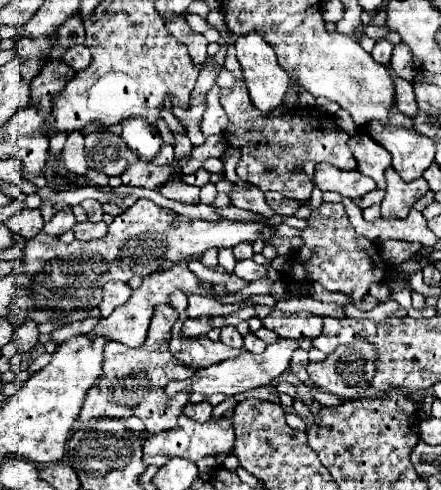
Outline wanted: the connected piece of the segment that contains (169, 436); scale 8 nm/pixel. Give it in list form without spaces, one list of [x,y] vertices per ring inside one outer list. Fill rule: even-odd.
[[[184,414],[178,418],[178,424],[176,428],[170,428],[166,432],[160,432],[160,434],[152,434],[146,442],[144,442],[144,464],[156,464],[156,466],[164,466],[168,460],[172,460],[174,456],[176,458],[184,458],[184,460],[192,460],[192,462],[198,462],[202,458],[208,458],[208,456],[222,456],[222,454],[228,454],[232,452],[232,446],[234,446],[234,426],[232,426],[232,420],[226,418],[226,416],[220,416],[216,420],[208,420],[204,424],[200,422],[194,422],[194,420],[188,420]]]

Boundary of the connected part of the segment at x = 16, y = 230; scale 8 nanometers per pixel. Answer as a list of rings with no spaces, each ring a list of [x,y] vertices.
[[[24,208],[24,210],[14,212],[14,214],[4,222],[4,226],[6,226],[12,234],[20,234],[22,238],[30,240],[30,238],[34,238],[34,236],[42,230],[44,220],[42,220],[40,210]]]

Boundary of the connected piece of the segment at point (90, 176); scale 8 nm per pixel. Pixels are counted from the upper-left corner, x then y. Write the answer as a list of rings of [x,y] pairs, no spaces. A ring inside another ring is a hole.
[[[88,169],[85,180],[94,186],[106,186],[109,182],[109,177],[98,170]]]

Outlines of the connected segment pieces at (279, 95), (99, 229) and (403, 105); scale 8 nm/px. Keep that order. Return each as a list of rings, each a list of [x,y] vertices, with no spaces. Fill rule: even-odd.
[[[250,32],[248,36],[238,36],[234,46],[236,46],[236,58],[240,62],[240,68],[244,72],[246,84],[248,84],[252,104],[262,112],[268,112],[268,110],[280,106],[284,100],[284,94],[288,90],[288,74],[284,72],[284,68],[280,68],[272,46],[268,42],[264,42],[260,38],[260,34],[256,34],[256,32]]]
[[[102,220],[102,222],[96,222],[96,224],[90,224],[90,222],[80,222],[76,224],[74,228],[74,234],[78,240],[94,240],[94,238],[100,238],[106,234],[108,230],[108,224]]]
[[[390,70],[390,74],[392,74],[394,82],[396,82],[396,108],[398,108],[402,114],[406,114],[406,116],[416,118],[416,112],[418,112],[420,108],[418,108],[416,98],[414,98],[414,86],[412,86],[412,82],[398,78],[392,70]]]

